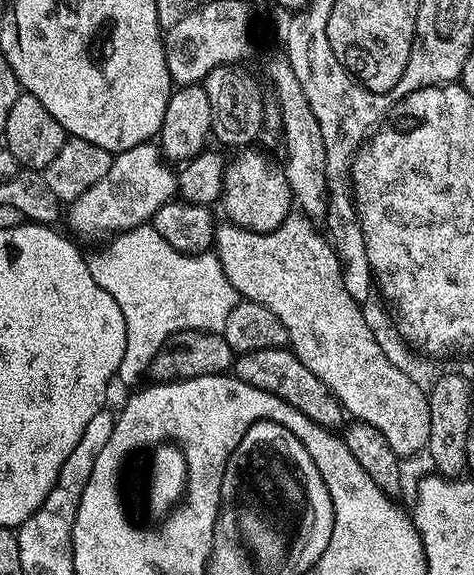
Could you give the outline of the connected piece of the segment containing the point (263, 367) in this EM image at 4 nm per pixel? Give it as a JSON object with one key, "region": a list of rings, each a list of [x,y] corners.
{"region":[[[292,348],[236,354],[231,373],[254,390],[267,391],[282,397],[291,407],[307,415],[307,419],[319,423],[325,429],[336,430],[338,428],[336,425],[340,423],[341,417],[343,418],[341,403],[336,395],[327,387],[327,383],[323,383],[323,379],[319,379],[319,375],[315,375],[315,371],[311,371],[297,358]]]}

